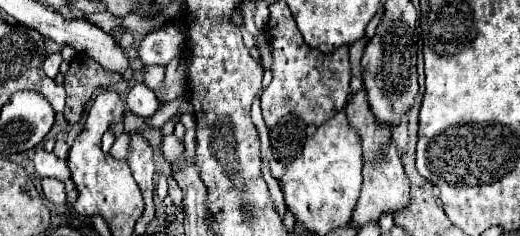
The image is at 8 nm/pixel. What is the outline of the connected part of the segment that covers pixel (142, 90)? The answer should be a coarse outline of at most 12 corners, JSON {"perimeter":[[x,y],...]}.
{"perimeter":[[135,84],[125,102],[141,118],[159,110],[155,92]]}

